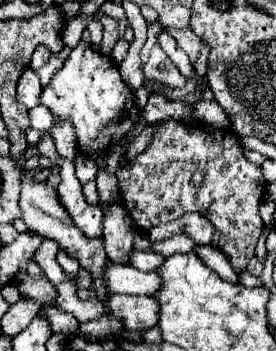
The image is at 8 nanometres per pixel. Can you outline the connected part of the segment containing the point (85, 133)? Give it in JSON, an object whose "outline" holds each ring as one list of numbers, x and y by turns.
{"outline":[[84,40,70,52,64,68,56,72,52,82,42,90,40,102,48,106,58,118,68,118,74,124,78,150,88,156,110,152,112,142,128,136,140,118,134,94,122,82,114,60,94,52]]}

